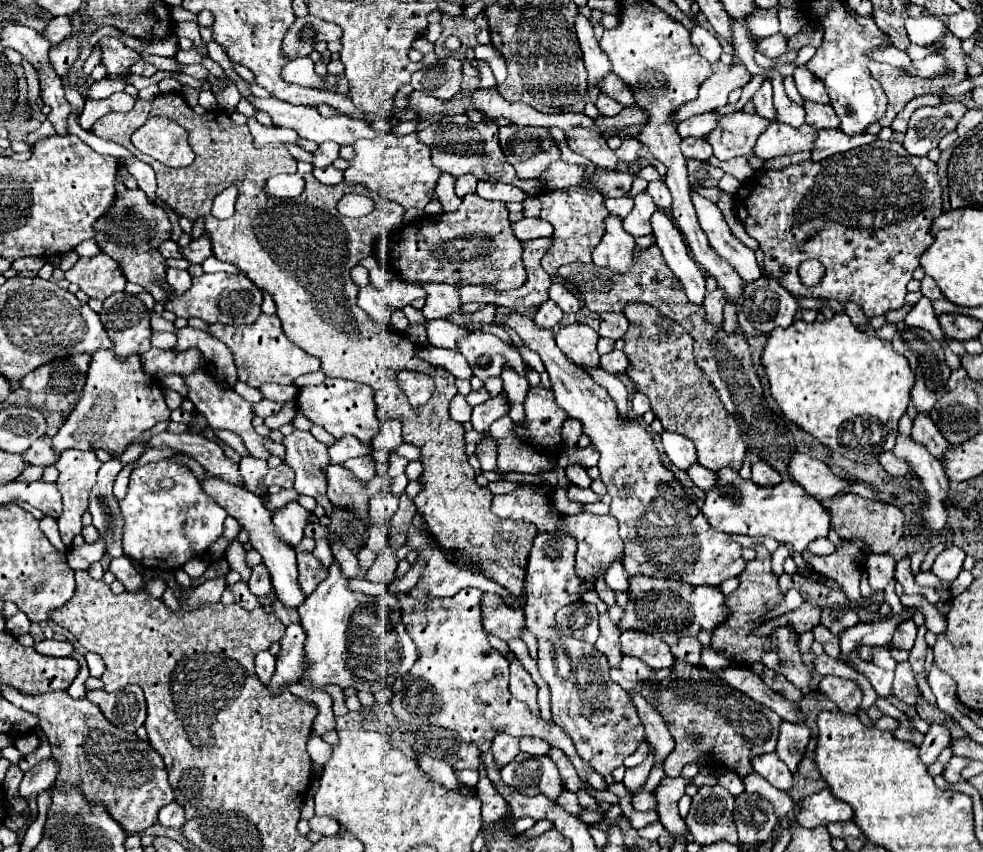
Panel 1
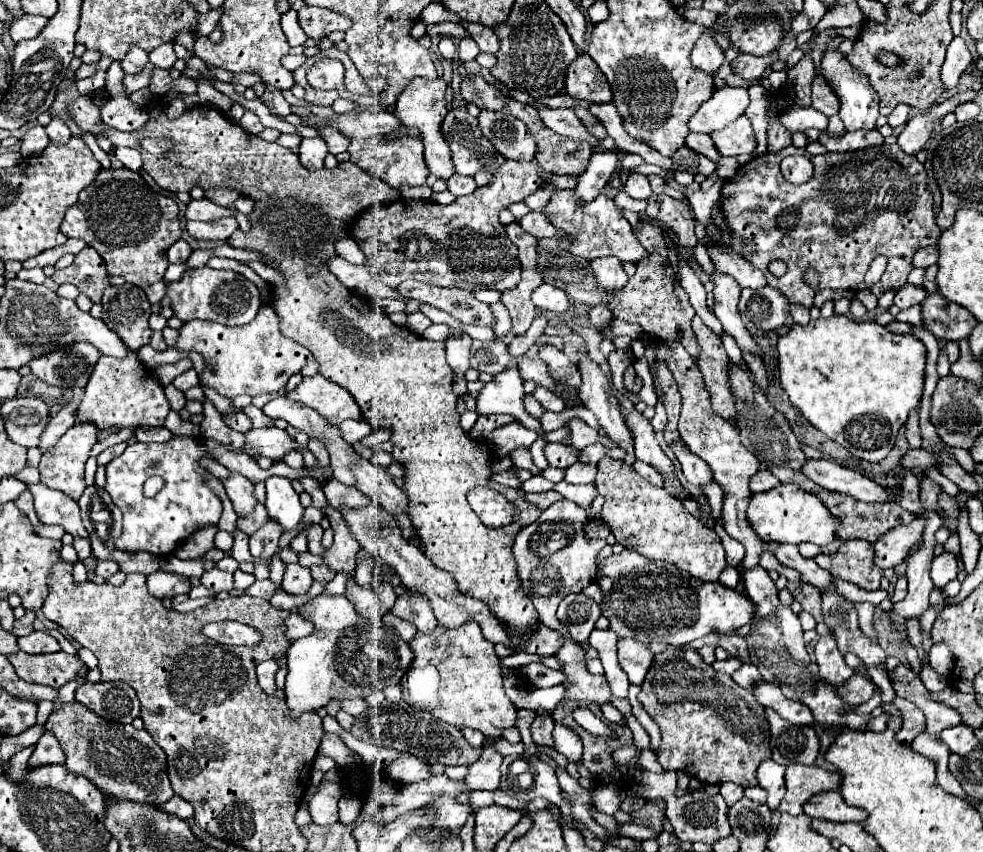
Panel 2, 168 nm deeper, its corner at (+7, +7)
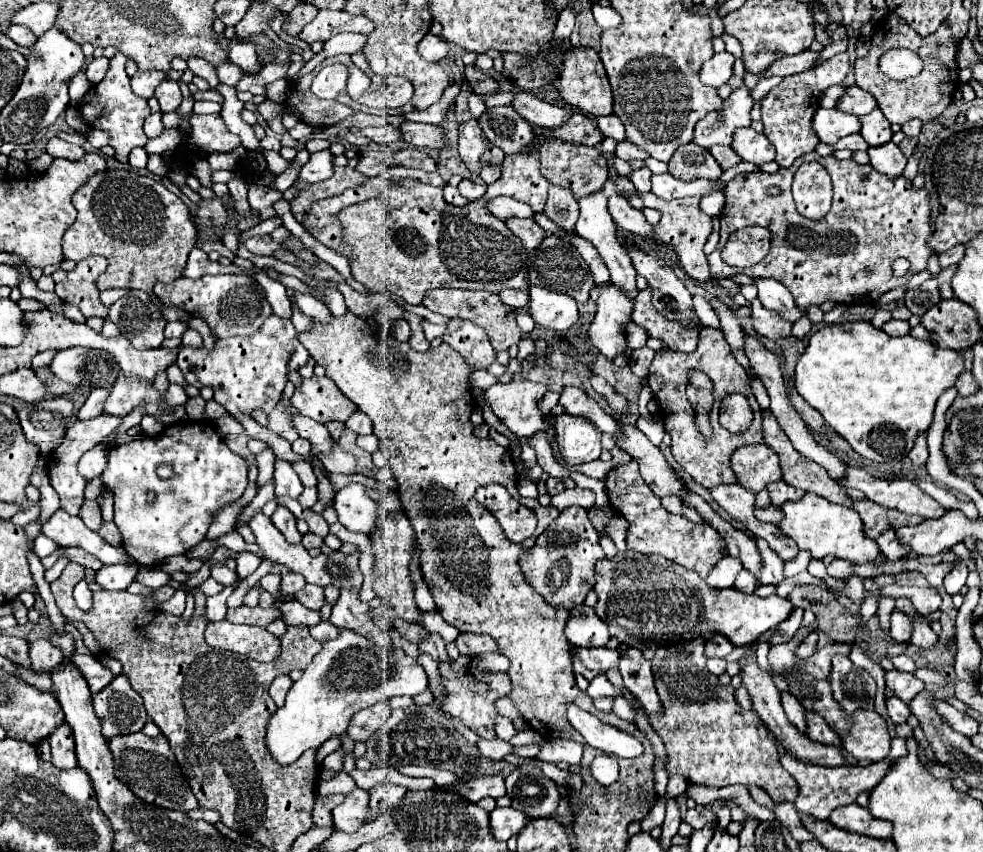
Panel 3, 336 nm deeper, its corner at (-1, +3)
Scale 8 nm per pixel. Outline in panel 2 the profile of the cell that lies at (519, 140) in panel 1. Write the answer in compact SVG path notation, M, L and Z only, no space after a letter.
M480 111L478 123L484 137L506 159L514 159L514 161L534 159L536 141L530 137L526 125L520 119L500 111Z

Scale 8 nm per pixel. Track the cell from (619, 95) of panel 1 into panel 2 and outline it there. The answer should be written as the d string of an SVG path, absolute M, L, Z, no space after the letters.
M580 53L566 69L566 93L572 99L584 99L592 103L610 103L612 93L606 77L592 61L588 53Z

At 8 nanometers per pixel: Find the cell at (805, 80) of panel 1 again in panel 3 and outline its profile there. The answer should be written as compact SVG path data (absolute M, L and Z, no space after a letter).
M850 85L844 89L844 95L842 99L836 103L836 109L842 111L842 113L852 113L852 115L866 115L870 113L874 107L876 107L876 99L860 89L858 85Z

